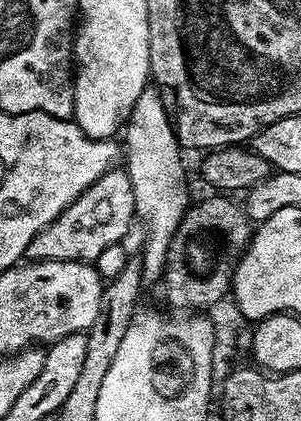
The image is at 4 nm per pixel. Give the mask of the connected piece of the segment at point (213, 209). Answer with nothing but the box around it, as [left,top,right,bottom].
[162,193,254,313]

